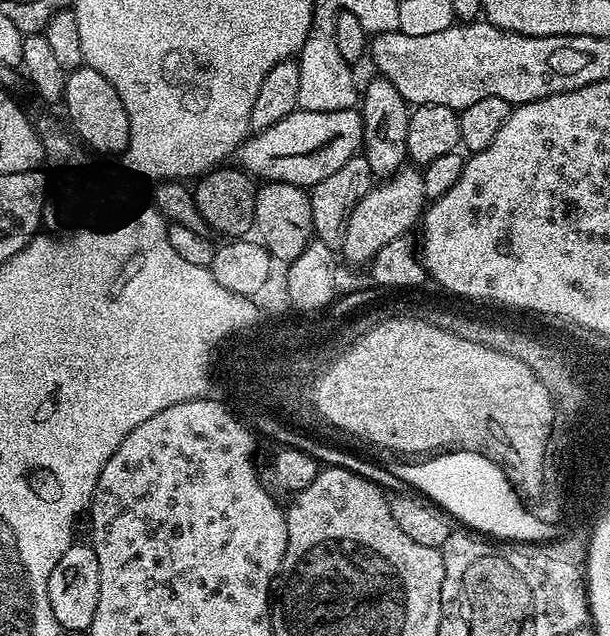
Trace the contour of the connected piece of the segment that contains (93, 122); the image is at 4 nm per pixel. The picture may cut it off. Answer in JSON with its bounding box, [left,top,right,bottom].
[62,67,130,154]

